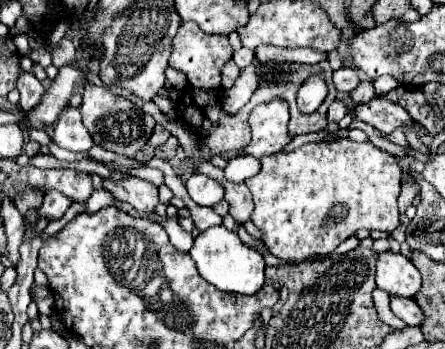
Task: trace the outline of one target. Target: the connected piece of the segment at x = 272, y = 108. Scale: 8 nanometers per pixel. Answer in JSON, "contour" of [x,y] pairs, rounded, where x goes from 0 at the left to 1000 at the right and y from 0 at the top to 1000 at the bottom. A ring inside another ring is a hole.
{"contour":[[[616,284],[598,301],[580,301],[566,315],[560,335],[560,352],[566,372],[566,404],[539,433],[539,444],[566,444],[575,456],[602,450],[611,438],[625,438],[643,410],[652,410],[652,387],[647,387],[647,295],[634,284]]]}

